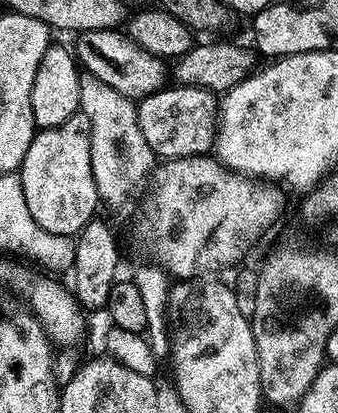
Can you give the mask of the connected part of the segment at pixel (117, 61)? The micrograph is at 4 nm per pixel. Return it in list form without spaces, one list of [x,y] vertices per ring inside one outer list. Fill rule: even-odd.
[[[101,28],[100,30],[88,30],[79,32],[73,37],[72,51],[74,59],[89,75],[100,78],[112,90],[120,90],[120,94],[131,98],[143,98],[152,95],[167,83],[168,76],[162,66],[163,57],[148,54],[136,42],[126,35],[125,31],[113,28]]]

